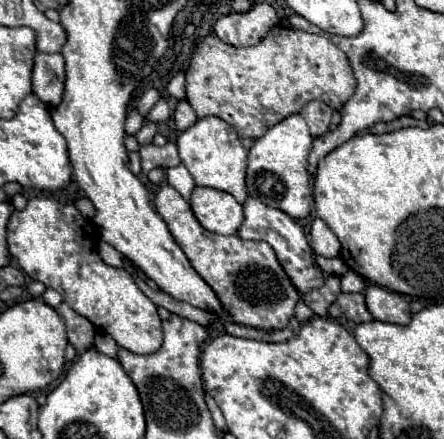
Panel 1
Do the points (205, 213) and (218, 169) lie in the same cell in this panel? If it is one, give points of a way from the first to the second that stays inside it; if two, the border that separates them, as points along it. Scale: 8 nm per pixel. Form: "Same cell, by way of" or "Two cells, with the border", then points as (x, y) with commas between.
Two cells, with the border (195, 185), (207, 186), (216, 188), (216, 190), (222, 190), (222, 192), (228, 192), (228, 194), (232, 194), (243, 205)

